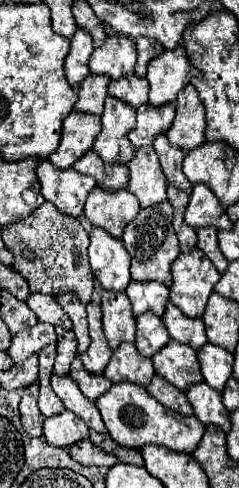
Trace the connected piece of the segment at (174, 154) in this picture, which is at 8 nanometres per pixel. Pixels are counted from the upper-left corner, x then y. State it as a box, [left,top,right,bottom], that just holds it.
[154,135,192,195]

